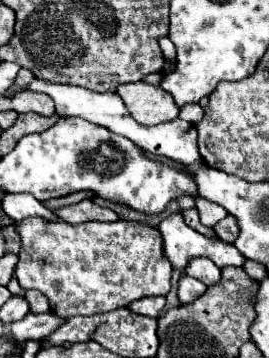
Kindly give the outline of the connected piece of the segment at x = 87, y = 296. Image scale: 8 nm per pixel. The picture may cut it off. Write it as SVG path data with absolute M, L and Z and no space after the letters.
M28 217L24 221L18 223L18 235L22 239L22 247L20 247L20 261L16 267L16 279L24 289L38 289L42 291L48 301L50 301L50 309L58 315L58 317L74 317L74 315L96 315L96 313L106 313L106 311L114 311L118 307L126 307L128 303L148 297L148 295L166 295L170 291L170 273L172 273L172 265L168 265L168 259L164 257L164 245L162 245L162 237L158 229L152 229L148 225L140 225L140 223L132 223L132 221L114 221L114 223L82 223L82 225L70 225L64 221L46 221L42 217Z

